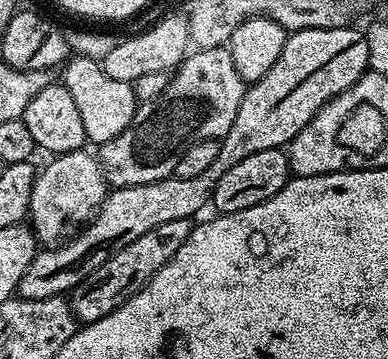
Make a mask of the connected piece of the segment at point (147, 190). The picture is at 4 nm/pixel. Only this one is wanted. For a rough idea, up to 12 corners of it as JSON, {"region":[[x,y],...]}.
{"region":[[355,25],[290,32],[244,90],[213,165],[116,187],[21,277],[66,296],[108,255],[191,219],[217,181],[283,149],[369,70]]}

